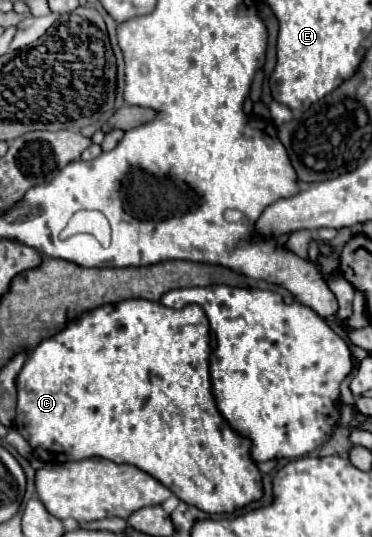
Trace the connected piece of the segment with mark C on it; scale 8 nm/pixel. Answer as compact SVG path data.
M128 299L120 303L110 303L96 307L92 311L82 313L76 319L70 319L62 331L56 335L42 339L24 361L20 373L16 375L16 397L18 397L18 411L16 411L16 429L20 435L30 443L32 453L36 459L44 463L64 463L64 461L80 461L86 457L104 457L114 463L128 463L136 465L138 469L146 471L162 485L166 485L178 499L188 505L202 509L204 513L232 513L238 507L248 505L262 497L262 477L256 463L250 459L250 441L240 437L230 429L226 419L218 413L216 401L210 391L210 373L208 373L208 359L210 359L210 323L204 315L202 307L196 303L186 305L182 309L164 307L160 301L148 299Z

